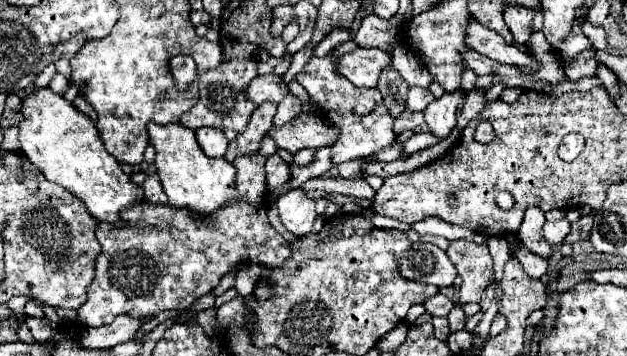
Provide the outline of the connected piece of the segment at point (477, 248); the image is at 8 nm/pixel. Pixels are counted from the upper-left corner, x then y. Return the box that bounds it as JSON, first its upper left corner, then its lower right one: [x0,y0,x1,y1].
[447,240,493,306]

